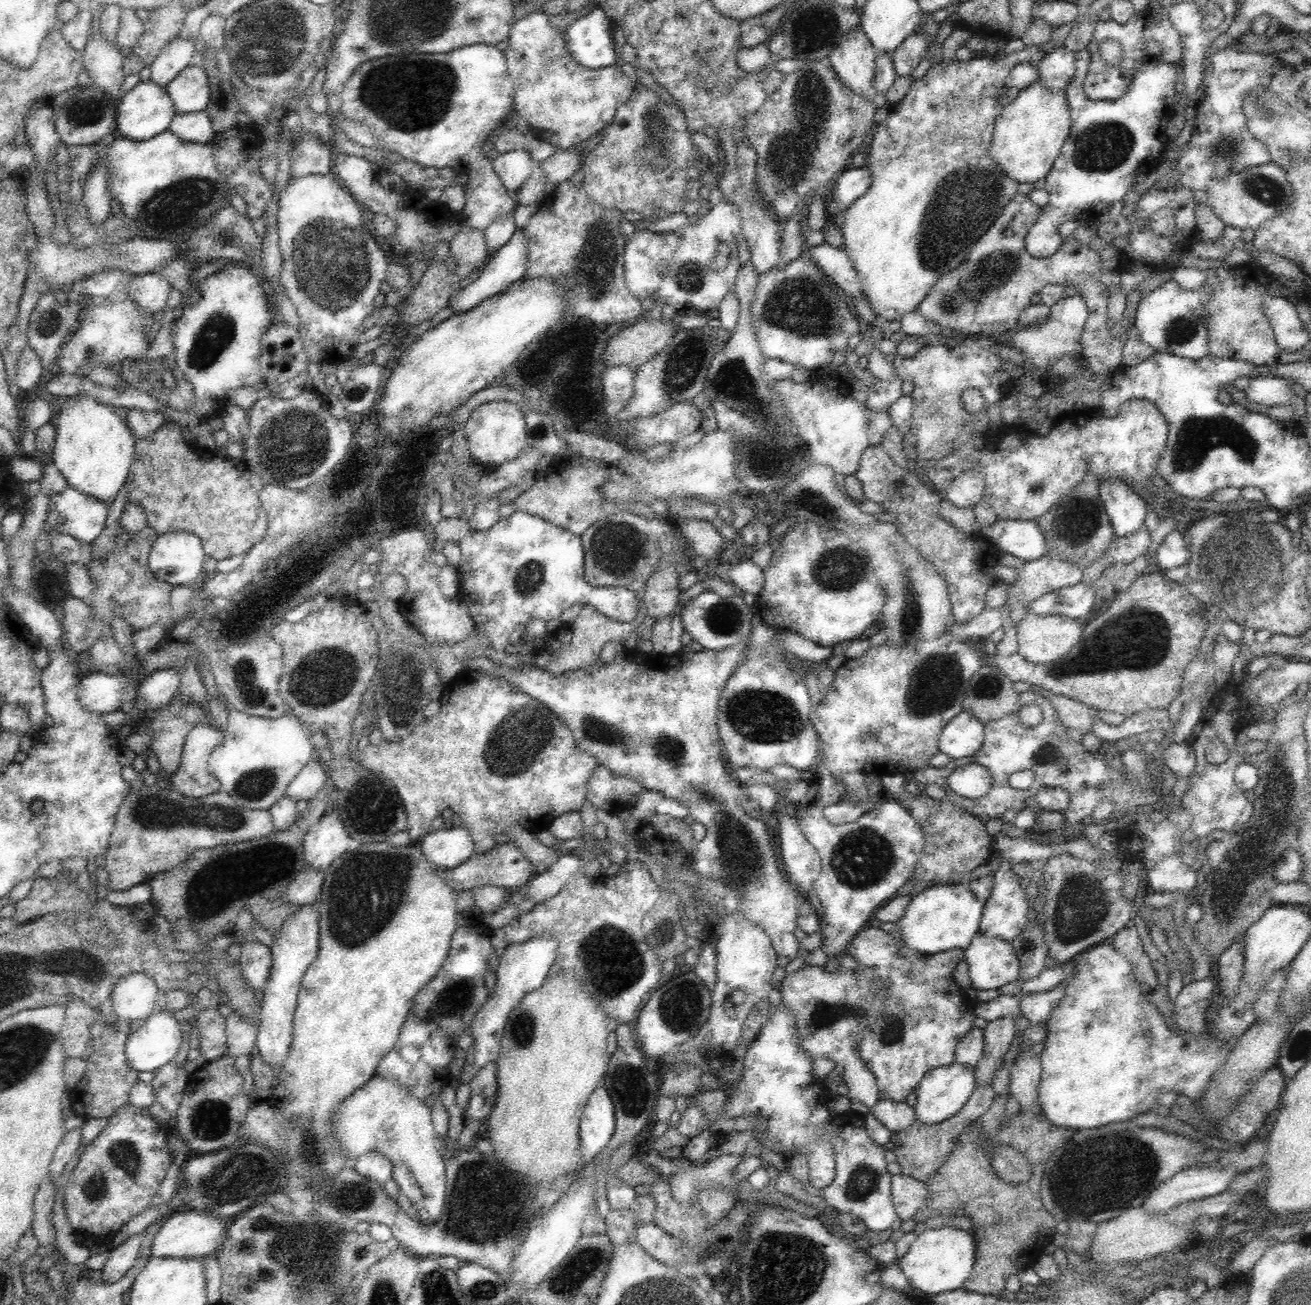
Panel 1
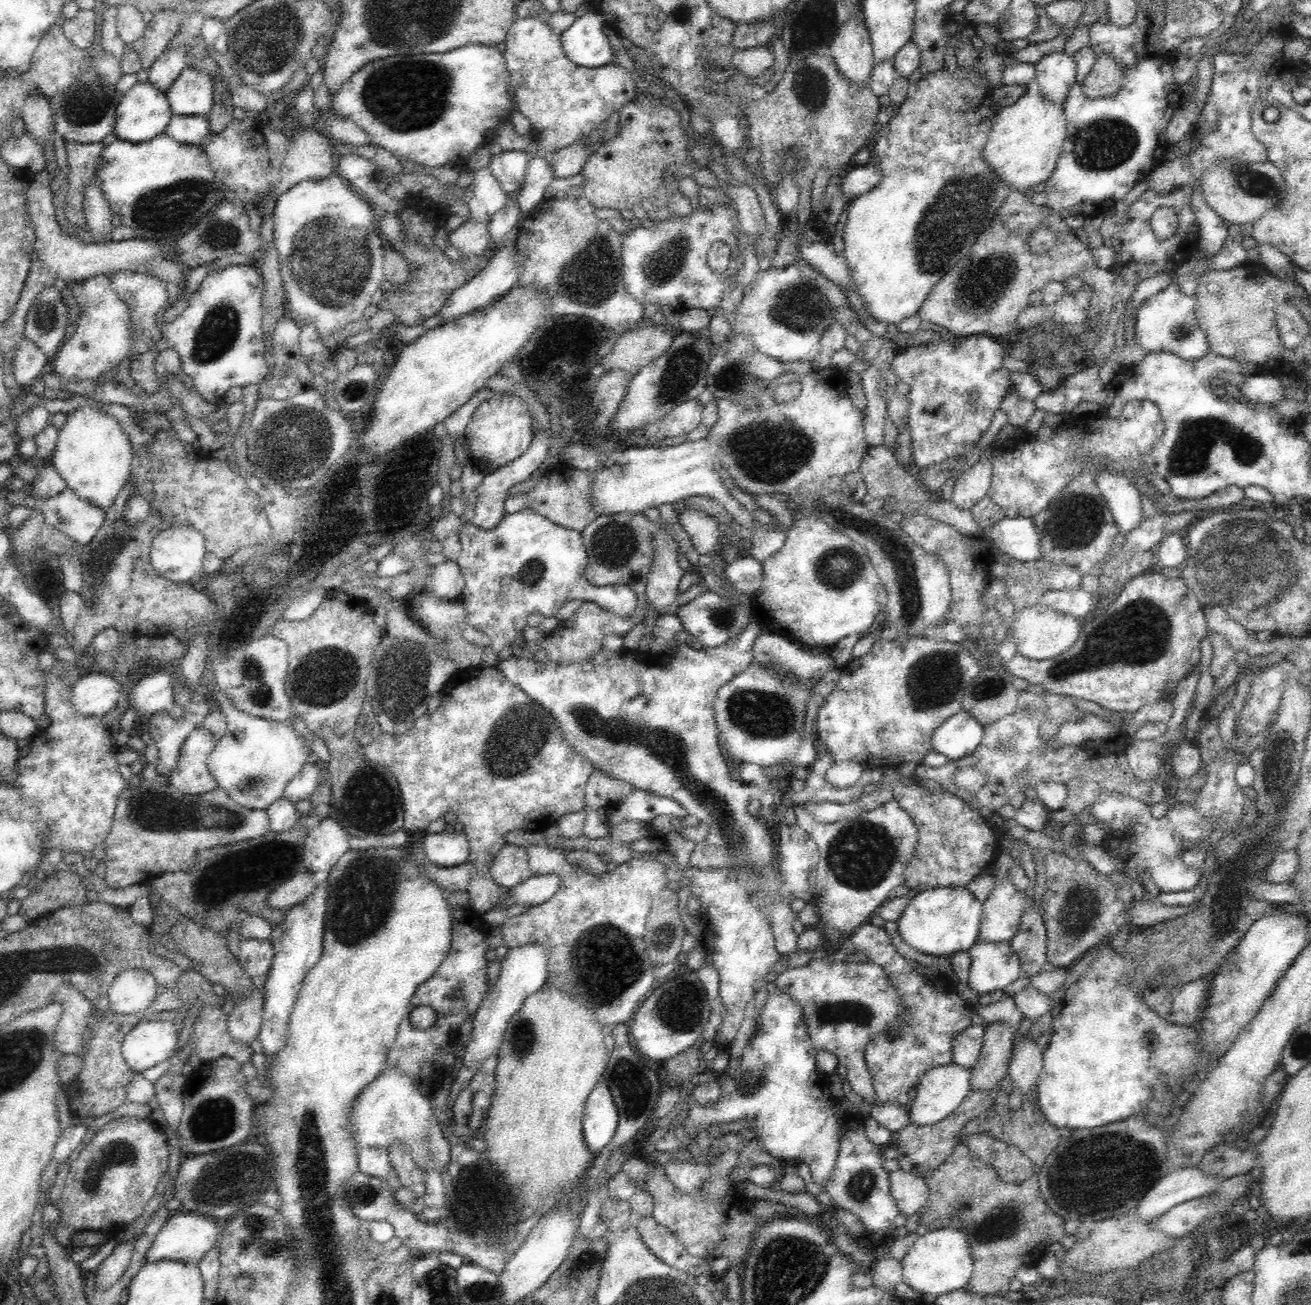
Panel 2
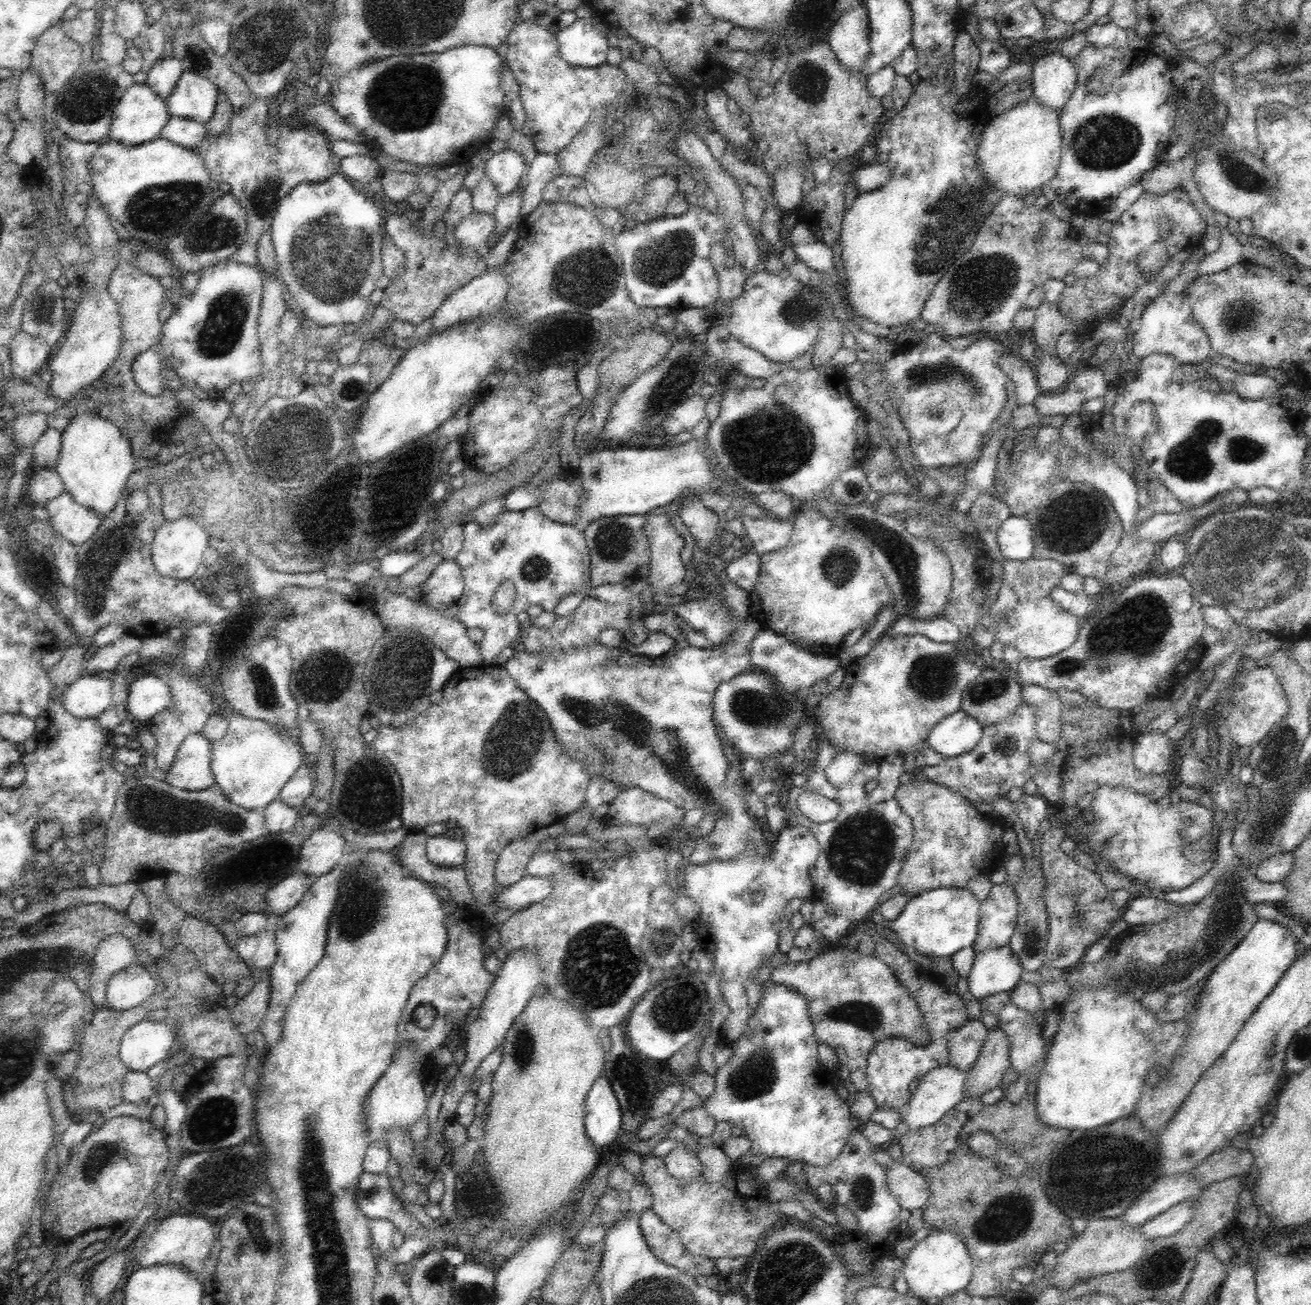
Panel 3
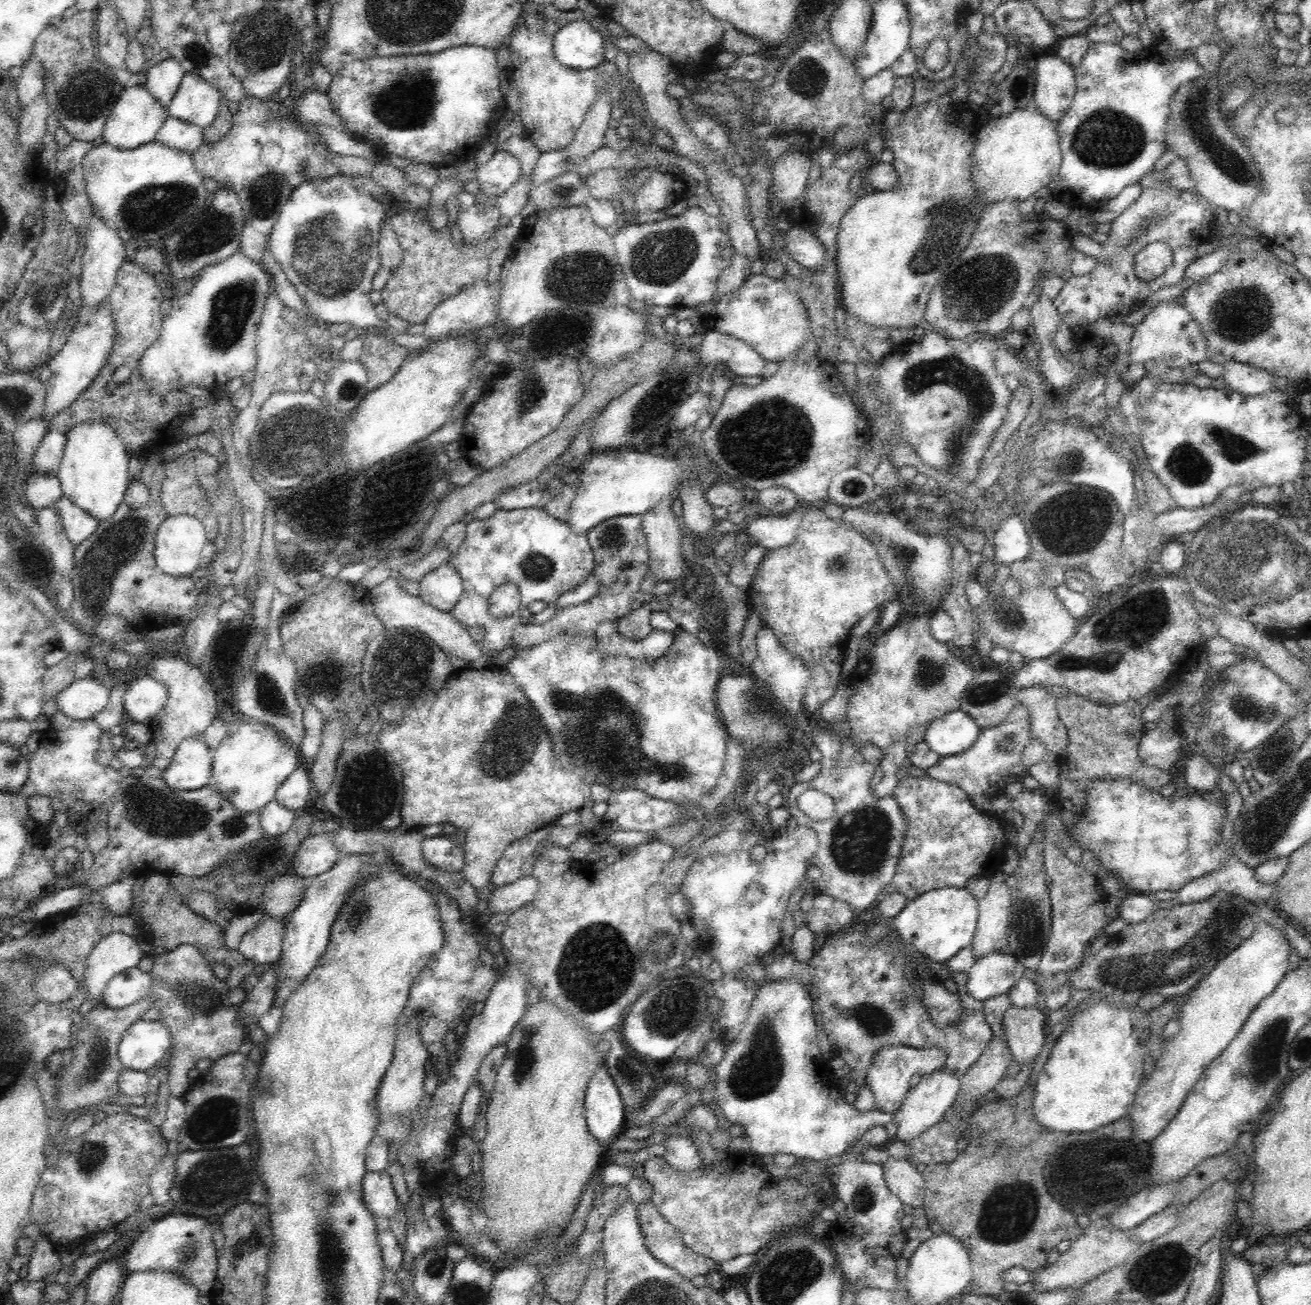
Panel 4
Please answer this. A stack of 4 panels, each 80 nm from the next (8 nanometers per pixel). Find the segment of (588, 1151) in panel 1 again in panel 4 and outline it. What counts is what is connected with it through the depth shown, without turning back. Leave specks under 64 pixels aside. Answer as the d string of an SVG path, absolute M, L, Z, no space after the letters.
M604 1063L590 1077L584 1108L587 1128L604 1148L611 1139L622 1135L627 1126L624 1103L617 1084L610 1077Z

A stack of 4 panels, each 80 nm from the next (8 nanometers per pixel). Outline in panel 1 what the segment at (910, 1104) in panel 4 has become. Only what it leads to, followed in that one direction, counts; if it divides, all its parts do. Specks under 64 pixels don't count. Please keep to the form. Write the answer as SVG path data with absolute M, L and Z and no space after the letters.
M953 1063L930 1070L922 1077L915 1091L917 1100L913 1107L916 1119L924 1124L938 1124L949 1119L964 1106L976 1085L974 1069L962 1064Z

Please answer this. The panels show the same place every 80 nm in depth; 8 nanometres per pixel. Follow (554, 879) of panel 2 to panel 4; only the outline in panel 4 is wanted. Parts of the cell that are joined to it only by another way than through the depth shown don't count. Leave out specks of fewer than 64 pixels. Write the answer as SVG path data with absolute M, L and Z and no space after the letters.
M532 875L522 876L510 884L492 887L488 907L494 915L510 915L524 904L528 904L538 892L538 880Z

